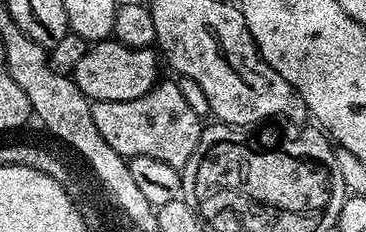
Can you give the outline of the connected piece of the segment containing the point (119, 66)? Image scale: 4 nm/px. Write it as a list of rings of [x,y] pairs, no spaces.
[[[111,38],[91,43],[87,47],[84,58],[80,58],[80,62],[74,67],[72,78],[92,102],[128,102],[132,98],[148,94],[159,83],[158,60],[160,64],[159,53],[154,48],[124,46]]]

